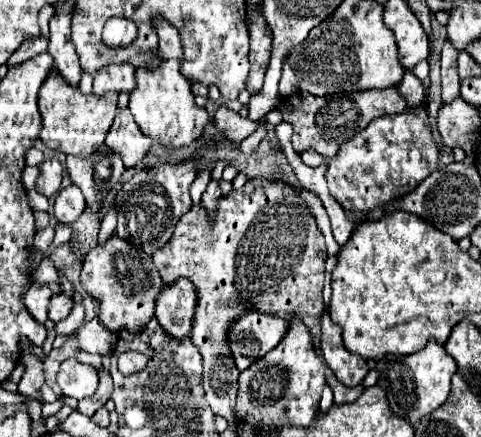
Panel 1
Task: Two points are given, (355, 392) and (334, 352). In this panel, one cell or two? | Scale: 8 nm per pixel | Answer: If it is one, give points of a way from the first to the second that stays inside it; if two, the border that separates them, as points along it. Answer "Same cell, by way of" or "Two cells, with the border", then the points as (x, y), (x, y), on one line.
Two cells, with the border (328, 367), (332, 369), (338, 381), (340, 381), (340, 383), (343, 383), (346, 387), (353, 388), (361, 385)

